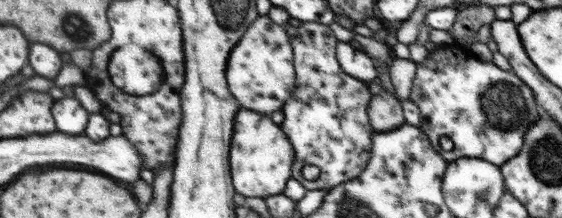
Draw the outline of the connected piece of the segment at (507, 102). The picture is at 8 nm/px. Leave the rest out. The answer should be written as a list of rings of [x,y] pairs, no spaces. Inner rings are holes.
[[[453,42],[449,46],[436,46],[436,49],[429,51],[423,62],[416,63],[416,75],[409,99],[419,107],[422,116],[418,127],[425,128],[425,132],[429,132],[428,139],[437,144],[437,152],[441,152],[440,155],[448,163],[464,158],[480,158],[499,166],[507,163],[509,159],[519,155],[519,150],[523,146],[523,136],[527,134],[511,130],[529,130],[531,124],[535,124],[539,116],[545,114],[545,110],[535,104],[533,92],[521,78],[517,78],[513,72],[501,70],[491,62],[475,58],[458,42]],[[443,136],[452,140],[454,147],[451,151],[441,149],[439,140]]]

